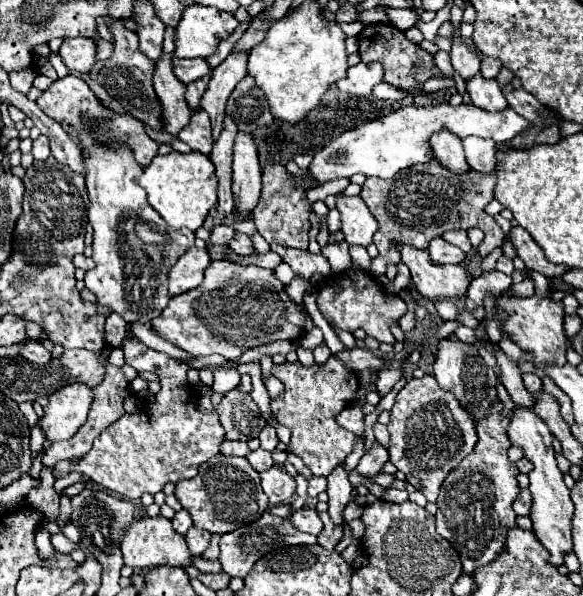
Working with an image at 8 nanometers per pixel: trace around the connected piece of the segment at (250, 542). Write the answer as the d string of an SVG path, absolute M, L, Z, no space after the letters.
M265 512L259 520L255 520L255 524L247 524L235 532L229 532L229 534L223 534L221 536L221 542L219 542L219 548L221 548L221 554L219 554L219 562L221 562L221 568L225 574L229 576L239 576L239 578L245 578L249 568L267 552L275 550L275 548L283 548L283 546L295 546L295 544L315 544L317 538L311 536L311 534L299 534L295 532L295 528L291 528L289 524L289 518L279 518L279 516L271 516L269 512Z

